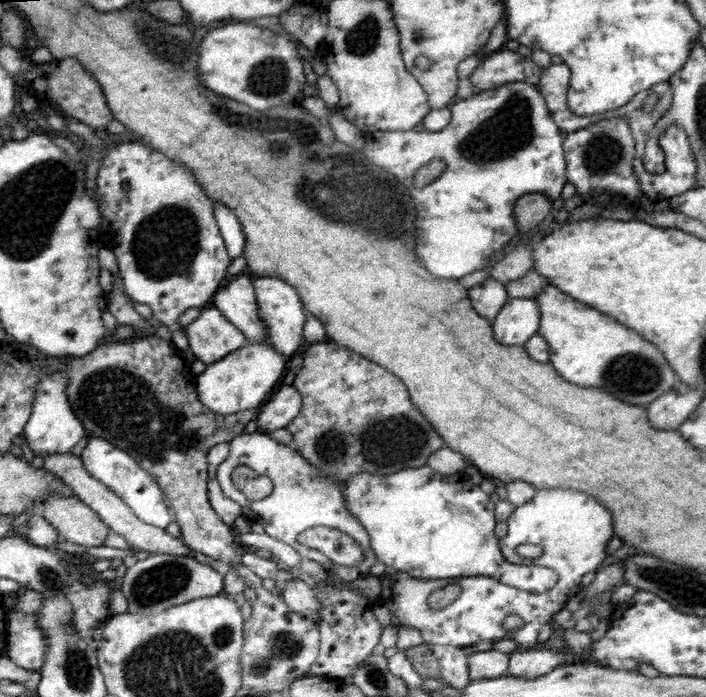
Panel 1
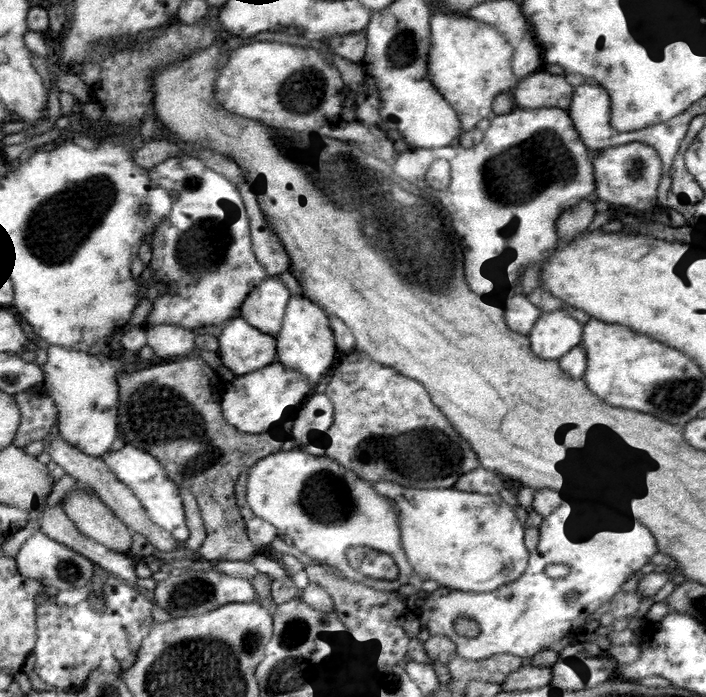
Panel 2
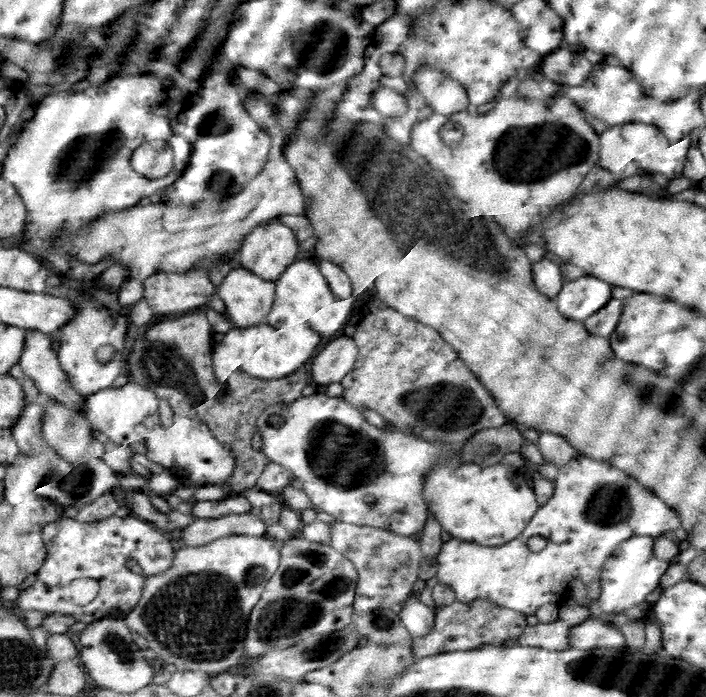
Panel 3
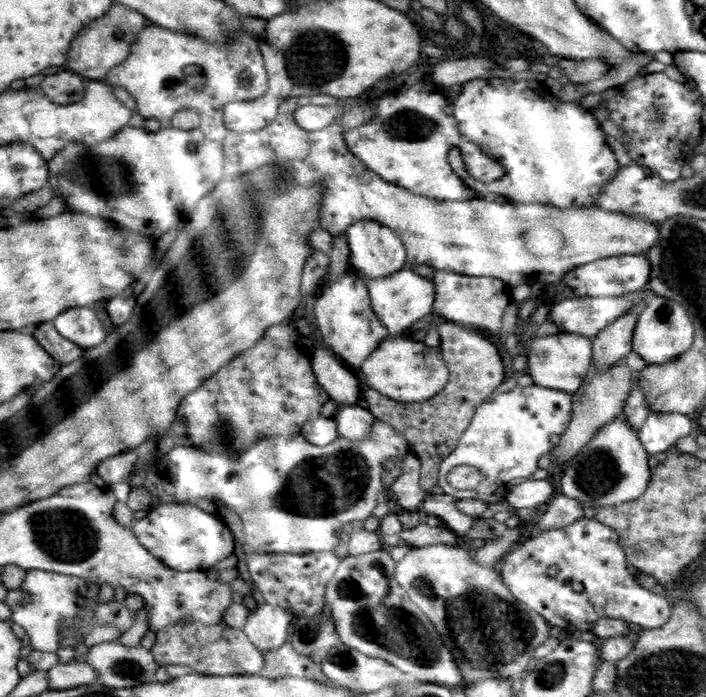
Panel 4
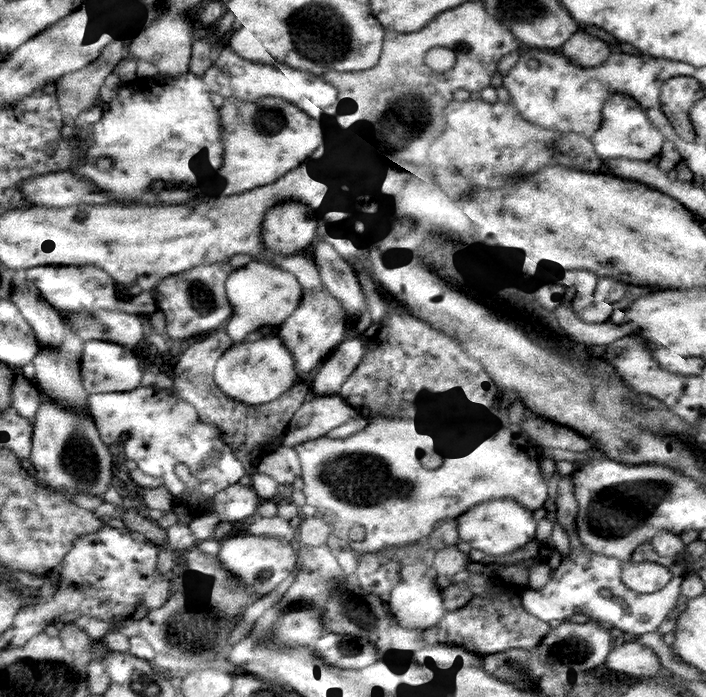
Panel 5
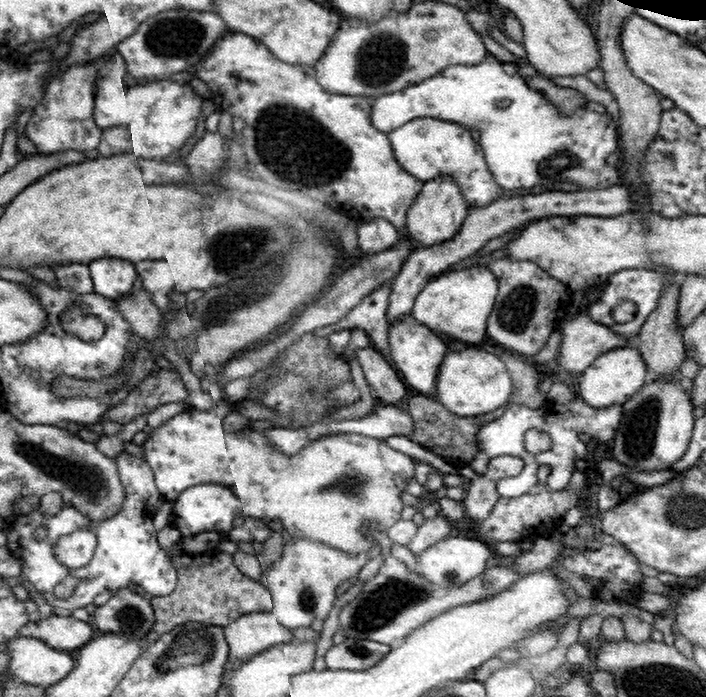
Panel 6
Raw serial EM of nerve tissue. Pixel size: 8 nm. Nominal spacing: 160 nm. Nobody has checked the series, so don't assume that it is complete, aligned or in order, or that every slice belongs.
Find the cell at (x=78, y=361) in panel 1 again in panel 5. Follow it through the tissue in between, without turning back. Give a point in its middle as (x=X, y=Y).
(x=250, y=432)

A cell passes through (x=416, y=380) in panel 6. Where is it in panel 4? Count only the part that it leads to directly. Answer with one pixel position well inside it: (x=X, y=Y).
(x=343, y=313)

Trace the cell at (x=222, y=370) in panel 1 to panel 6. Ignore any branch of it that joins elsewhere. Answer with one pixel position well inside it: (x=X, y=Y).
(x=469, y=382)

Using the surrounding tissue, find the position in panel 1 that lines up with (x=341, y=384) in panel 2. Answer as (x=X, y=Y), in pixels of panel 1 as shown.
(x=310, y=368)

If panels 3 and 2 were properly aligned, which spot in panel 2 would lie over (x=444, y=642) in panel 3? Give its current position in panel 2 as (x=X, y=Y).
(x=448, y=686)

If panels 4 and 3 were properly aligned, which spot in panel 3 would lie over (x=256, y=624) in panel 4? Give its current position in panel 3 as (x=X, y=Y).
(x=426, y=598)

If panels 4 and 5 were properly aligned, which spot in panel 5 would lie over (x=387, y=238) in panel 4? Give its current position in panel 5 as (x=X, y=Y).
(x=277, y=234)

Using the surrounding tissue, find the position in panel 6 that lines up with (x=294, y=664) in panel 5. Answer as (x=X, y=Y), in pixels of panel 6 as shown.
(x=425, y=671)

